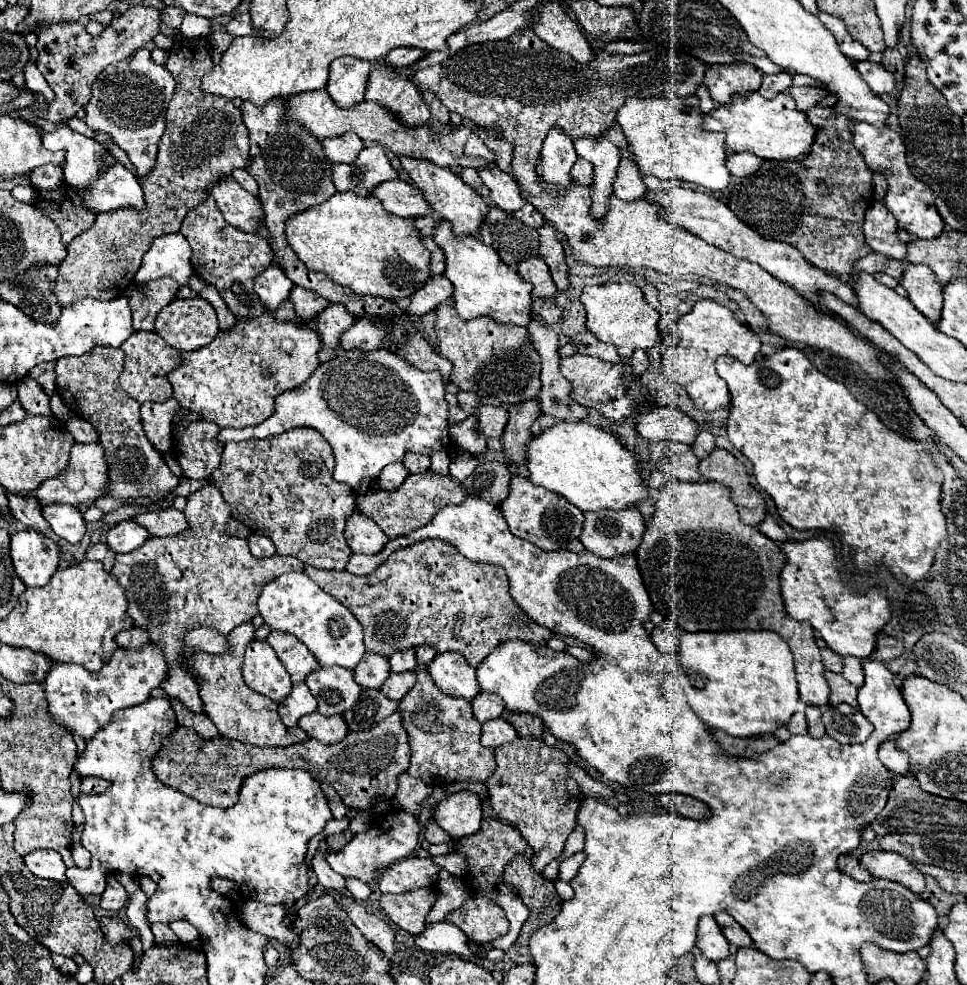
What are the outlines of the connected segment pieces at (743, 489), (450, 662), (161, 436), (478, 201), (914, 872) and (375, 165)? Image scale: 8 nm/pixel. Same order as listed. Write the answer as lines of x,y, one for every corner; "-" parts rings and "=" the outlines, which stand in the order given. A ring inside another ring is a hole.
714,449
710,457
700,461
700,473
708,481
718,481
730,487
732,497
736,499
736,505
740,509
742,523
756,527
764,521
766,515
764,497
754,489
746,473
746,467
732,453
724,449
=
456,651
436,655
430,661
428,671
434,683
452,697
472,699
476,691
480,691
480,685
476,681
476,669
470,667
466,659
=
170,399
166,403
144,403
142,405
142,425
148,441
162,455
172,447
172,421
180,413
180,403
=
400,157
400,163
404,171
410,175
410,179
420,187
424,197
430,201
432,209
452,223
452,229
456,235
476,235
476,227
480,227
480,219
484,219
486,203
468,183
460,179
460,175
452,173
446,167
438,167
426,159
=
870,851
860,857
860,863
874,877
882,877
882,879
906,885
910,891
914,891
918,895
924,891
924,875
916,869
914,863
910,863
908,859
904,859
898,853
=
380,145
364,147
354,163
333,164
332,175
336,189
354,191
360,197
368,197
372,189
384,181
398,179
398,171
390,165

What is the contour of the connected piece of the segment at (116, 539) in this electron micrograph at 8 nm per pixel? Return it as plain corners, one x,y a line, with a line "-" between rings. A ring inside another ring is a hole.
130,519
130,521
122,521
116,527
112,527
106,535
106,543
116,553
128,553
128,551
134,551
136,547
140,547
148,537
150,537
150,533
140,523

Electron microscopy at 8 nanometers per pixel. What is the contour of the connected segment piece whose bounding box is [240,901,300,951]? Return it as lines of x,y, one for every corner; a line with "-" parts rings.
246,901
240,909
240,919
252,931
274,939
286,945
290,951
296,949
300,937
292,925
286,925
286,907
284,905
264,905
260,901

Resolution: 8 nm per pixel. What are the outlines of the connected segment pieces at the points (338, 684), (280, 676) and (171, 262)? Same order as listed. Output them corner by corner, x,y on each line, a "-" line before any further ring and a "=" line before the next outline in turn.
320,667
306,677
306,685
318,701
318,713
342,715
360,697
362,687
354,681
350,669
344,667
=
254,639
248,643
242,661
242,679
252,691
276,703
284,701
292,691
290,673
266,641
=
164,235
152,241
134,279
136,283
148,283
154,279
170,277
176,279
180,285
186,285
190,275
190,245
182,235

